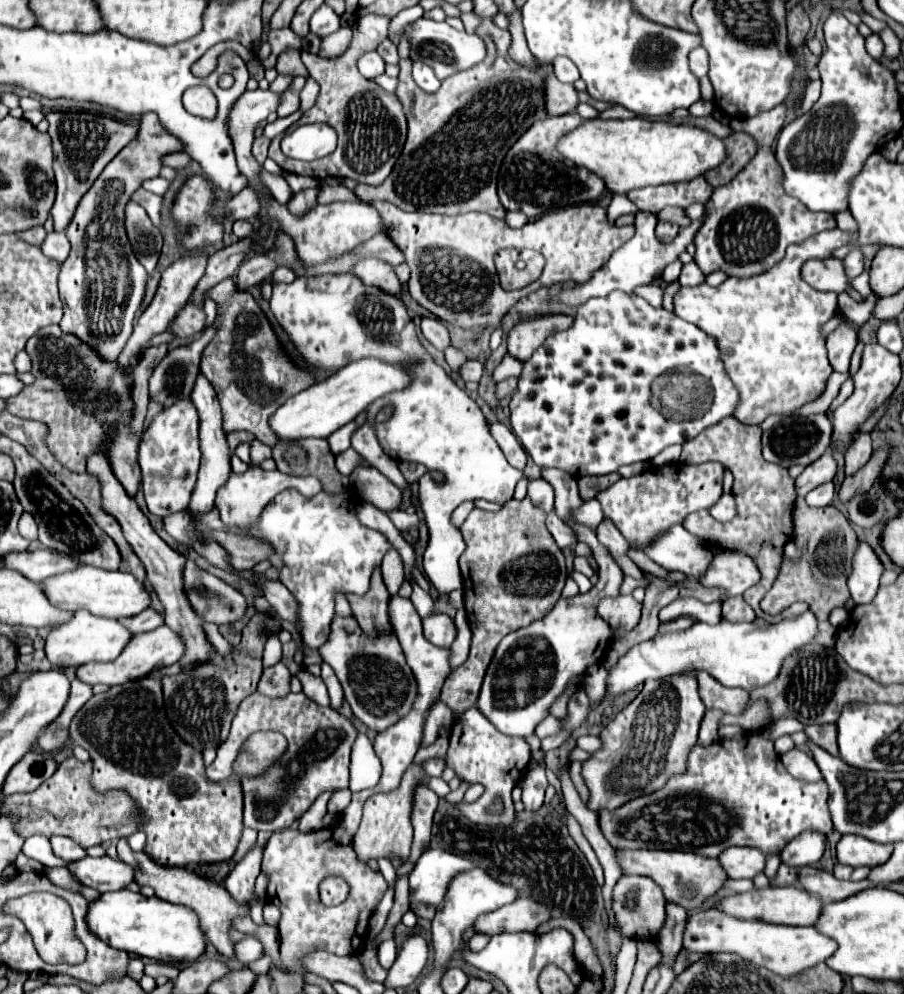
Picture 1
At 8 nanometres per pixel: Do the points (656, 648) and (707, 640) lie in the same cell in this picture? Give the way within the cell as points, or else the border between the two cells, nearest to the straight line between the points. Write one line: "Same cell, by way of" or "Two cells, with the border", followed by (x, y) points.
Same cell, by way of (682, 643)

